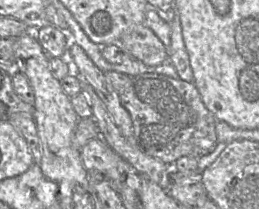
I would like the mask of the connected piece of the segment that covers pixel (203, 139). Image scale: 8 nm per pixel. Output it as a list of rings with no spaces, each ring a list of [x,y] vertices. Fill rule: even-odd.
[[[73,17],[68,20],[68,23],[77,43],[84,48],[91,61],[102,73],[107,90],[116,93],[121,106],[129,114],[132,123],[132,147],[166,164],[173,164],[181,157],[199,159],[215,148],[219,142],[215,131],[217,119],[204,105],[193,82],[156,72],[145,72],[134,76],[130,88],[119,94],[106,79],[107,73],[112,71],[113,64],[103,58],[99,48],[88,39]]]

